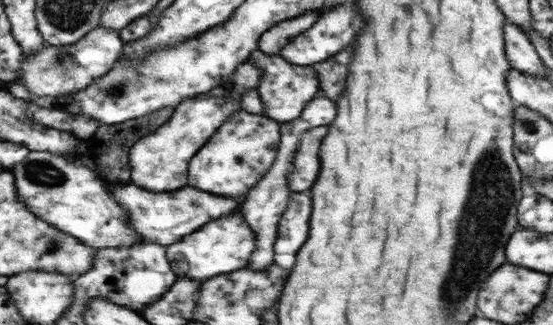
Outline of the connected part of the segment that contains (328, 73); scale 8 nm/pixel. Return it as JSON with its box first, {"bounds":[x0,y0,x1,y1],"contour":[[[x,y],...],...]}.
{"bounds":[309,51,350,99],"contour":[[[340,51],[340,55],[332,55],[332,59],[326,59],[324,63],[314,63],[309,67],[316,72],[320,71],[320,89],[324,89],[324,95],[328,99],[338,99],[340,91],[344,89],[344,77],[346,77],[346,65],[350,61],[350,51]]]}

